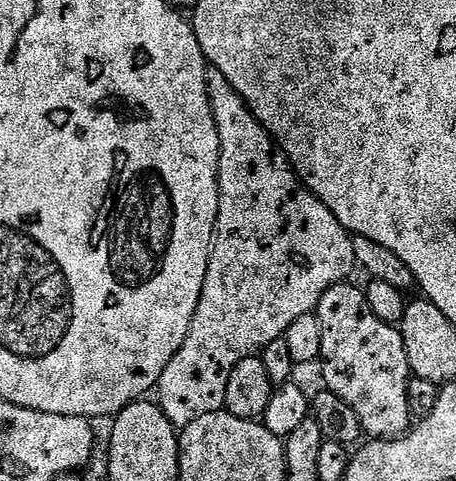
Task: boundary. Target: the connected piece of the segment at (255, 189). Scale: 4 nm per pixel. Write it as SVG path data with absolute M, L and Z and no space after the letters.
M213 71L209 75L208 93L212 95L220 147L226 161L221 163L218 173L218 224L222 235L215 241L212 258L208 261L208 278L212 282L224 281L216 285L213 283L210 294L203 297L196 317L192 319L190 335L160 378L158 403L177 430L183 430L211 412L221 411L228 403L228 380L234 369L253 354L260 354L256 352L262 351L267 344L274 343L280 335L283 337L289 329L301 323L307 317L304 315L314 311L320 299L335 284L342 283L358 268L352 236L342 222L330 214L327 206L305 186L300 173L280 151L277 141L258 123L251 108L221 72Z

